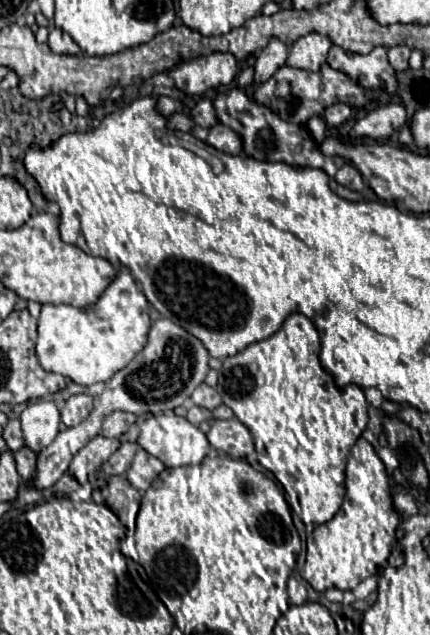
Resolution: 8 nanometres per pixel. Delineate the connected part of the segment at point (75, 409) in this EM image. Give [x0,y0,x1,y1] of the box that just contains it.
[61,394,93,426]

